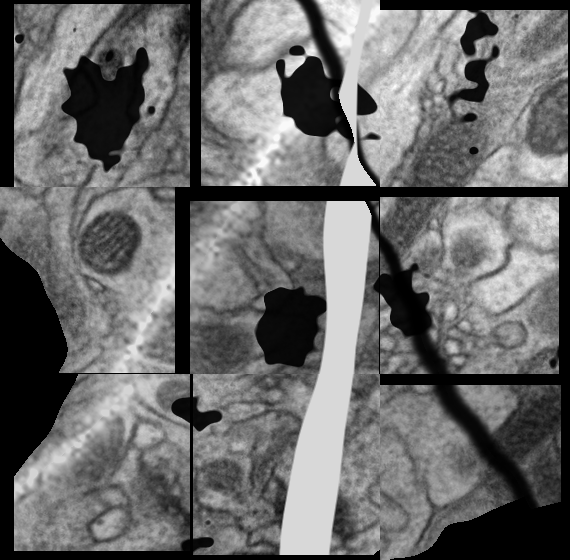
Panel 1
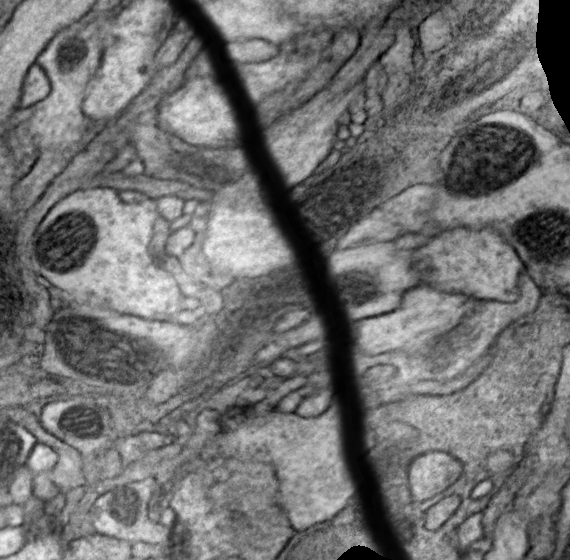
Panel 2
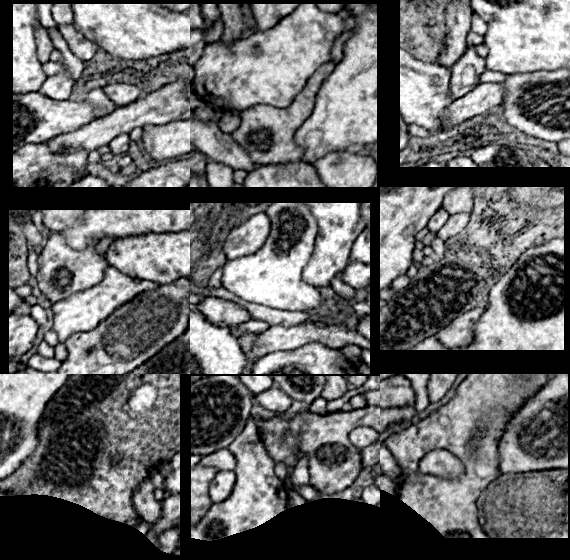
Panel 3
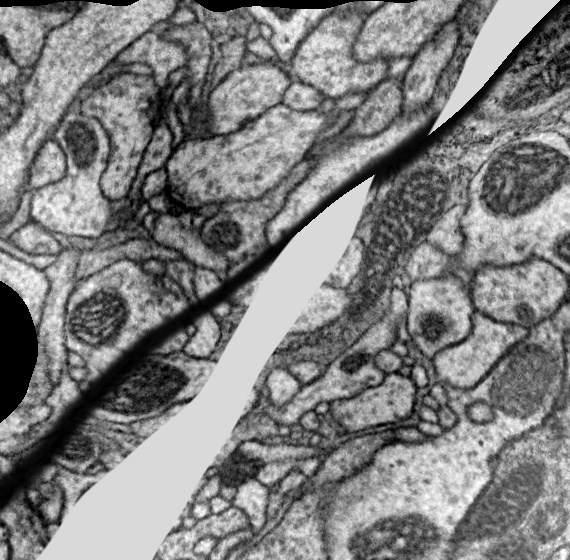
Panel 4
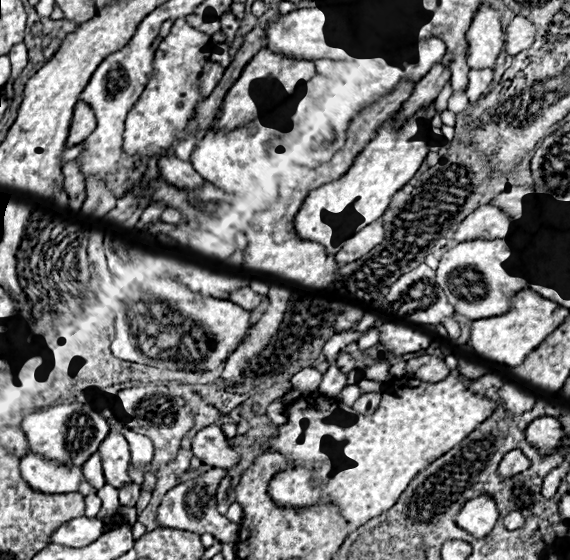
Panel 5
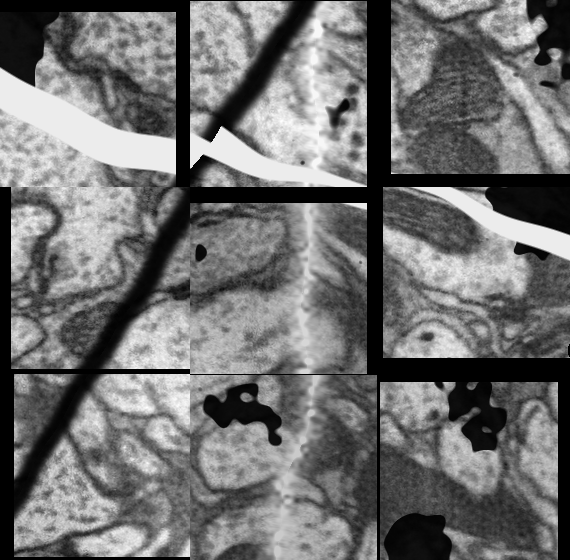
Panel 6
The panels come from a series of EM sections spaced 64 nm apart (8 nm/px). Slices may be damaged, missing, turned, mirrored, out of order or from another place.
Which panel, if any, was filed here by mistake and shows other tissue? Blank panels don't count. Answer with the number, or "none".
6

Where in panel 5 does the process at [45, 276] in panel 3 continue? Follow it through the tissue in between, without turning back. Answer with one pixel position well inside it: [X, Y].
[480, 278]

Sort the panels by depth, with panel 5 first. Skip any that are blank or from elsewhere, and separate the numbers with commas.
5, 2, 1, 4, 3

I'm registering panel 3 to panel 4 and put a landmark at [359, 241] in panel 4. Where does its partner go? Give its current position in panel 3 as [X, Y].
[369, 161]

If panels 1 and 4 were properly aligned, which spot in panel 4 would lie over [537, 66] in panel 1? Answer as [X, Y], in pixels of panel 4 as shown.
[500, 129]

